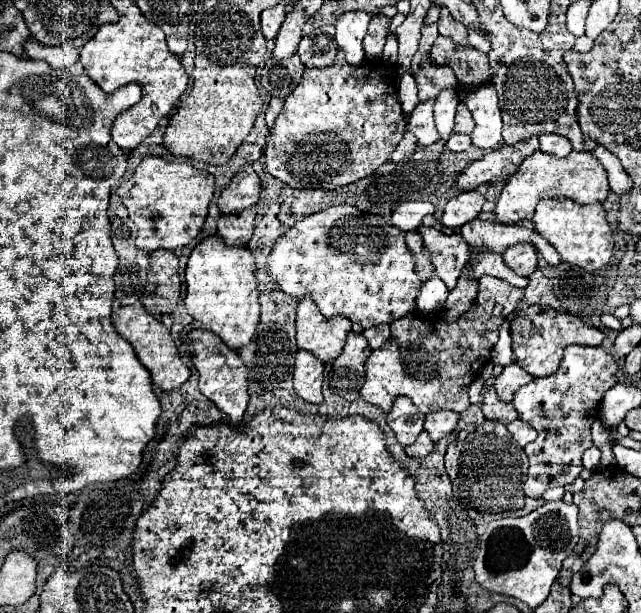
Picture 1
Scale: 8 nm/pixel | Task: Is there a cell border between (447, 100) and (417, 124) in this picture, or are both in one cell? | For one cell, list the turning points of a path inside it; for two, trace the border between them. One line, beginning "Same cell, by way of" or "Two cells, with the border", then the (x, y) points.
Two cells, with the border (435, 100), (433, 106), (433, 116), (435, 119), (435, 126), (437, 132), (440, 134), (441, 140)

